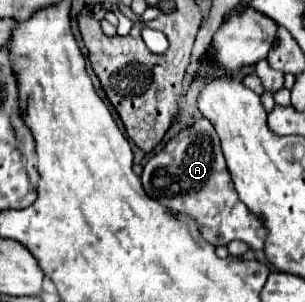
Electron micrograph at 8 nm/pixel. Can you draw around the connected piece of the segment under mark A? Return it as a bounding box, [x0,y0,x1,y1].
[141,117,267,249]

